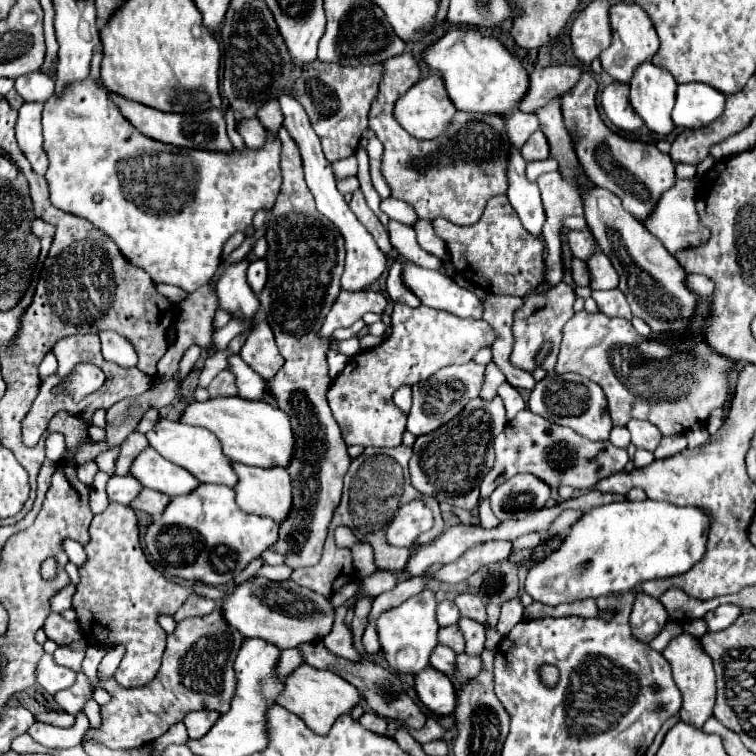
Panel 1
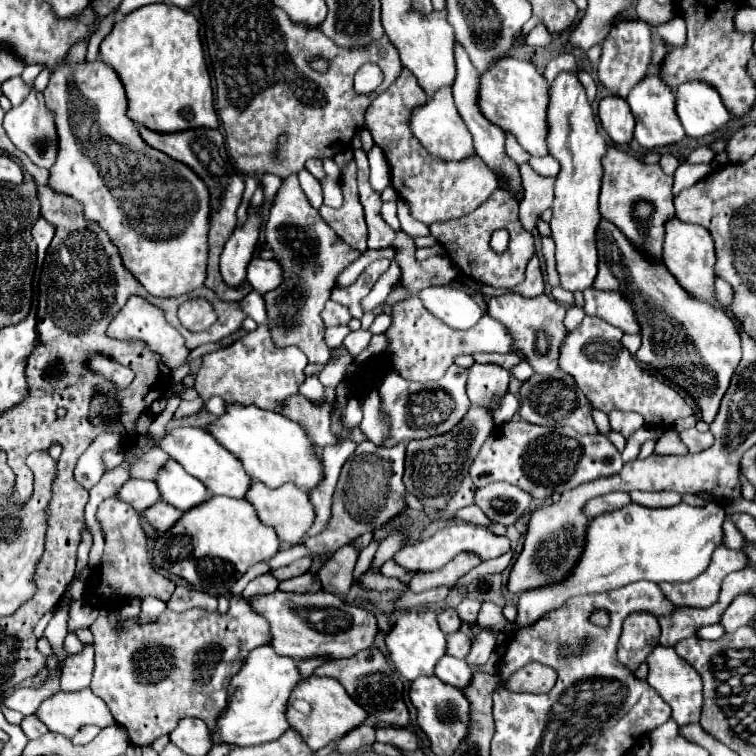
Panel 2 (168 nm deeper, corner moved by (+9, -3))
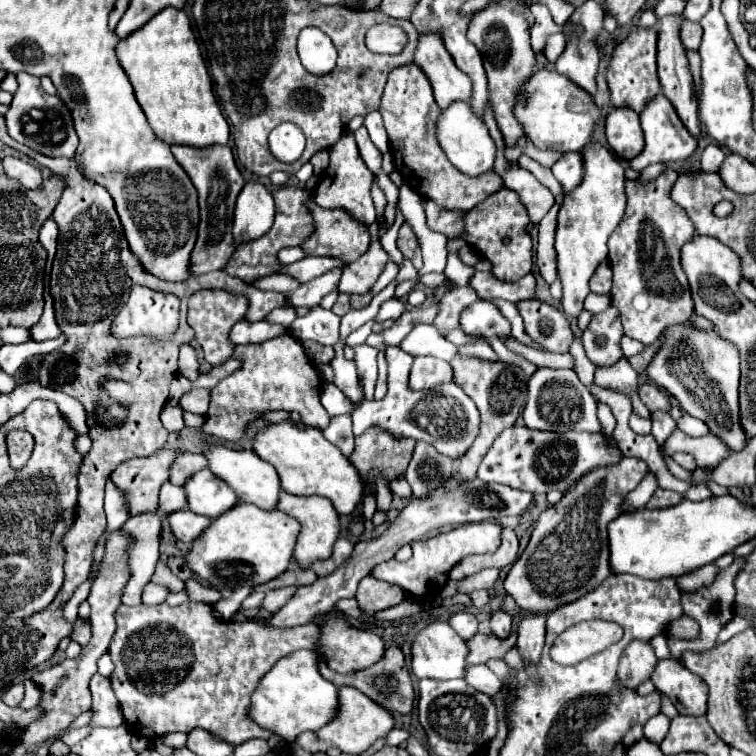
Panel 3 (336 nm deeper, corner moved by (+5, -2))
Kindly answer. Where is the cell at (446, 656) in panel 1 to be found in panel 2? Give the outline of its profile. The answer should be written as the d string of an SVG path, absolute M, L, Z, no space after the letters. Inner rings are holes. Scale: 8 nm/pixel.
M445 654L439 660L437 670L435 670L435 676L439 680L443 680L445 684L451 684L455 688L465 688L471 680L471 674L473 674L473 670L465 664L465 660L457 660L449 654Z

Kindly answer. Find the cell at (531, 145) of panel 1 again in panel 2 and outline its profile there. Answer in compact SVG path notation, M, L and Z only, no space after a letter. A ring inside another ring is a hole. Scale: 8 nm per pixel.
M505 56L493 62L491 68L481 74L477 102L479 102L481 114L491 124L497 124L499 128L515 134L517 142L531 156L547 156L547 146L545 146L547 114L545 110L549 102L549 92L547 92L545 78L537 72L537 68L531 62L515 60L511 56Z

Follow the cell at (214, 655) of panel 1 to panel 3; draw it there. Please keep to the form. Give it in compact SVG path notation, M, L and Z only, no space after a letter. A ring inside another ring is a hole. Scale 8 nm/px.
M195 601L177 607L169 607L167 603L137 607L121 605L117 609L117 631L109 647L109 655L115 663L115 671L111 675L113 691L121 703L129 729L147 739L161 737L171 731L189 733L195 727L201 727L233 745L241 745L253 737L269 739L273 733L257 727L257 723L249 719L251 693L257 689L261 675L265 675L265 671L269 671L277 659L297 649L317 649L317 641L317 625L275 629L263 625L261 621L221 621L215 617L209 605Z

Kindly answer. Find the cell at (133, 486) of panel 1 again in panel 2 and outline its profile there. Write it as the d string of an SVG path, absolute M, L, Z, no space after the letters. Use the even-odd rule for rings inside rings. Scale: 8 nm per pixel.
M129 478L119 488L117 496L121 496L123 502L131 504L137 512L143 512L145 508L149 508L151 504L161 500L155 482L151 482L151 480L135 480L135 478Z

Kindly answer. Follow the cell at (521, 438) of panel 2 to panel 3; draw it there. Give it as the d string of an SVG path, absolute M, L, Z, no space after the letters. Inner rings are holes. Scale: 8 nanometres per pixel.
M513 425L495 439L493 447L479 465L477 477L485 483L501 483L531 493L547 493L551 489L563 491L569 483L587 475L591 469L615 465L619 457L619 449L609 449L605 435L599 433L549 433L535 431L525 425Z

